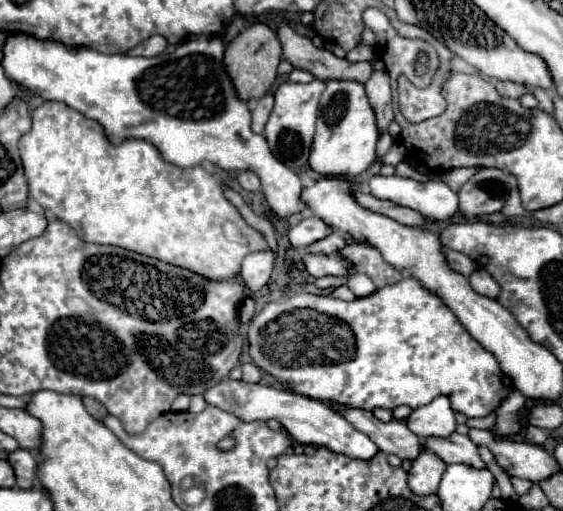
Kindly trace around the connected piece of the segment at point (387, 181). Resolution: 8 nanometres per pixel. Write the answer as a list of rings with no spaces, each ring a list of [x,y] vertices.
[[[372,176],[370,192],[380,200],[412,208],[428,220],[450,220],[458,212],[458,194],[442,180],[418,182],[402,176]]]

